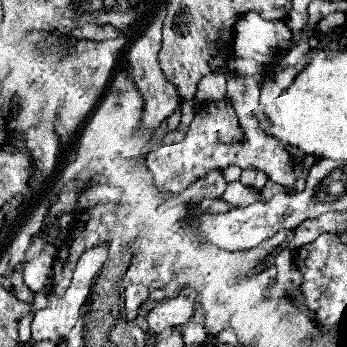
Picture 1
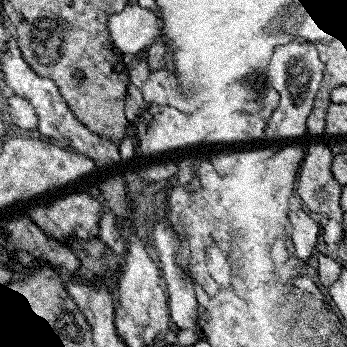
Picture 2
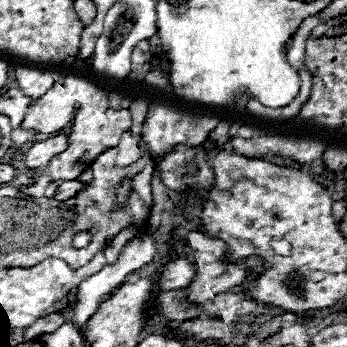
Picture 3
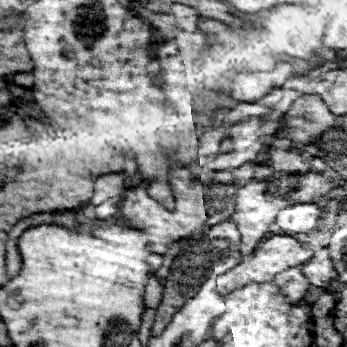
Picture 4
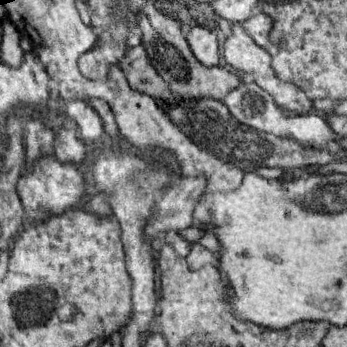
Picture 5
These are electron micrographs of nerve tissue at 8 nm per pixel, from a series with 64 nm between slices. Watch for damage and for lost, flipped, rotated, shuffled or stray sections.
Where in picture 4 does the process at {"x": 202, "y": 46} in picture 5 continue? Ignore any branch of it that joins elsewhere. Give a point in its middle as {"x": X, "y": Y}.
{"x": 301, "y": 218}

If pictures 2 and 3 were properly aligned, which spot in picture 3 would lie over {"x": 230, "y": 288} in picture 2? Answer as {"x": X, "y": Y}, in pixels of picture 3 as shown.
{"x": 62, "y": 250}

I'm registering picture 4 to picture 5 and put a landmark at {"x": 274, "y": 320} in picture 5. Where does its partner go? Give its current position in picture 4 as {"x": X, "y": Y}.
{"x": 17, "y": 239}

